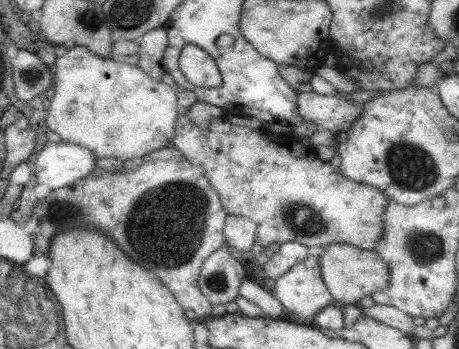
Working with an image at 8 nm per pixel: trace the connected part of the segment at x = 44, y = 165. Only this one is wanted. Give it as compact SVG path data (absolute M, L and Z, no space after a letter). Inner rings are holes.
M55 138L39 152L32 176L47 191L73 186L97 168L95 157L87 147Z

